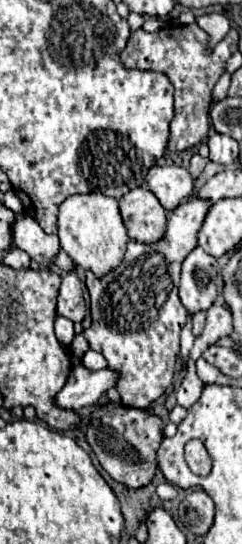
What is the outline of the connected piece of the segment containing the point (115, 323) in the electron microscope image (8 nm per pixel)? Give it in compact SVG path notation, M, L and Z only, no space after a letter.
M186 199L174 211L168 213L168 225L162 239L154 243L138 243L128 241L126 255L122 263L112 269L104 277L96 277L92 271L86 271L86 287L90 291L90 309L92 309L92 327L84 331L86 341L90 343L92 351L100 351L110 369L120 373L120 381L116 389L120 391L122 405L148 409L172 383L176 355L180 351L180 329L186 325L188 311L182 307L178 297L178 277L180 267L186 255L196 247L196 233L210 209L208 201L202 199Z

